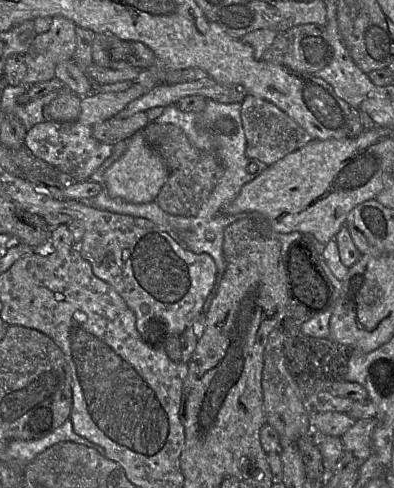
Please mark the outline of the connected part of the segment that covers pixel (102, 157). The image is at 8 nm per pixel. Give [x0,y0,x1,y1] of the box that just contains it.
[25,121,112,181]

